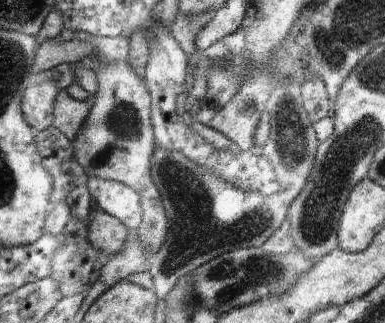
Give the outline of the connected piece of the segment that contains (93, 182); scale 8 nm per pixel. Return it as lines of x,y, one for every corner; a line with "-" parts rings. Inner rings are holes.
89,178
89,192
93,204
107,212
109,218
117,218
128,229
137,229
141,224
143,209
140,194
134,188
117,181

